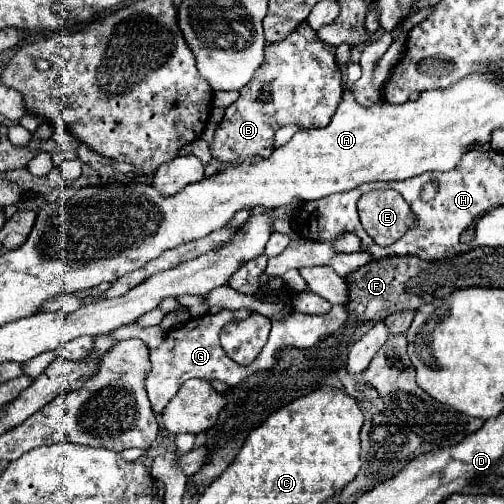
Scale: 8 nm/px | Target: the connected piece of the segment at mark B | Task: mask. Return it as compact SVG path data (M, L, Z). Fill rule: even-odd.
M303 22L283 42L267 44L265 62L239 94L225 110L225 118L211 144L211 154L219 162L241 164L269 158L273 152L273 136L285 124L299 124L305 130L327 126L343 94L335 46L321 42L317 32Z

